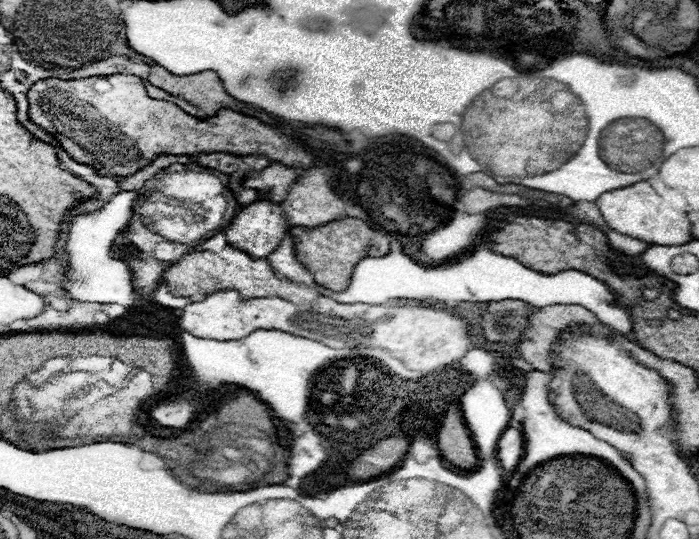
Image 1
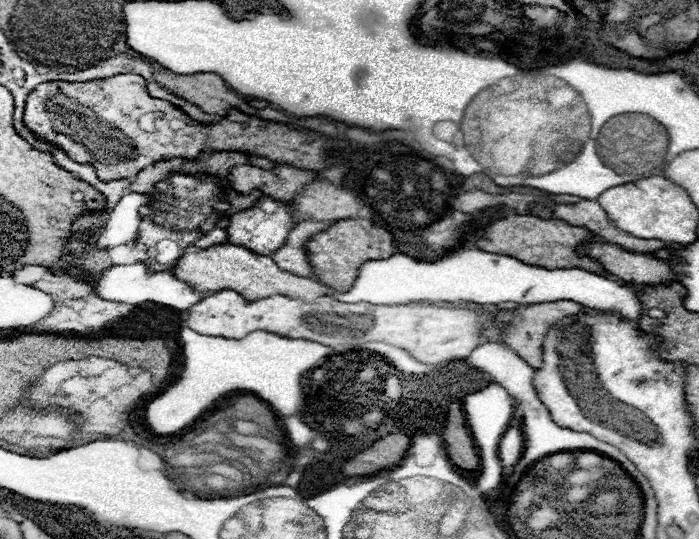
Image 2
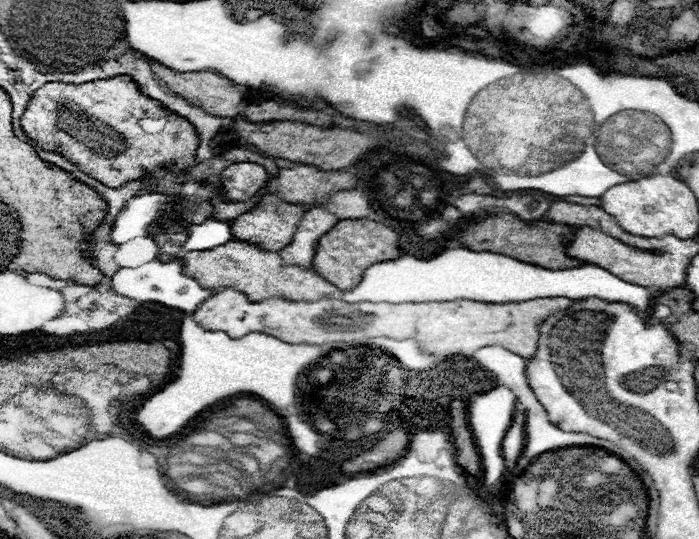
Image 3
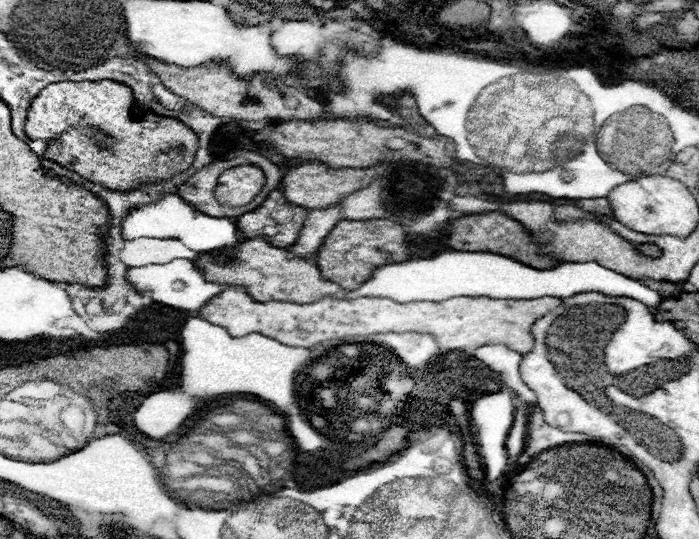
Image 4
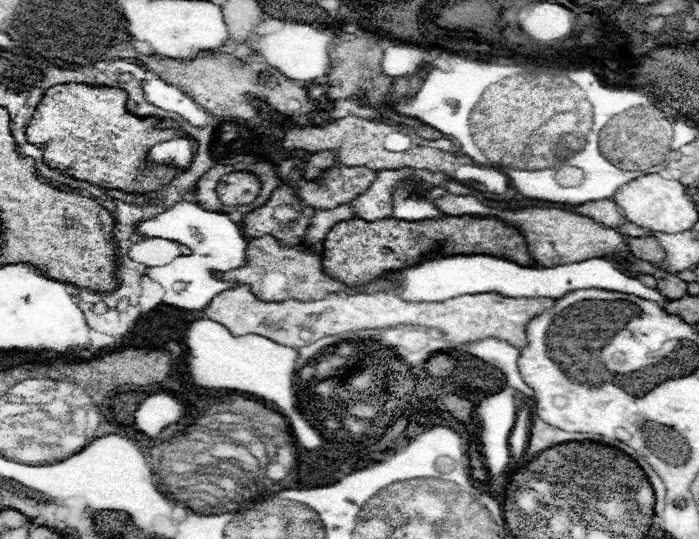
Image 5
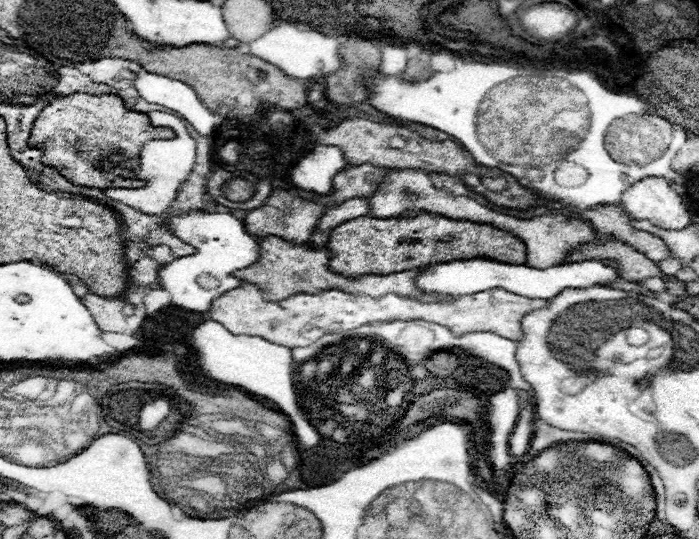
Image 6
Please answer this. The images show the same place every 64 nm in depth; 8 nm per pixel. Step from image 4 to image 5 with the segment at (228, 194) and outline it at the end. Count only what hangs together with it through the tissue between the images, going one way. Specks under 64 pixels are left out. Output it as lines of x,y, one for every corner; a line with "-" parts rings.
232,172
220,178
216,194
226,206
244,206
260,194
260,180
252,172

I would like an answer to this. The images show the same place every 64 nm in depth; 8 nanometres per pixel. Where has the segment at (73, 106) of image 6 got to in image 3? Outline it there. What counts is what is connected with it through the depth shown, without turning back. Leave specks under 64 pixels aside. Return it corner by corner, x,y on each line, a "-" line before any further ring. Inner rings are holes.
130,76
84,84
48,82
32,94
22,116
22,128
40,148
62,154
104,186
122,186
130,180
140,180
144,170
172,162
176,162
176,168
190,168
200,146
196,128
184,116
144,96
-
142,118
154,126
144,126
142,130

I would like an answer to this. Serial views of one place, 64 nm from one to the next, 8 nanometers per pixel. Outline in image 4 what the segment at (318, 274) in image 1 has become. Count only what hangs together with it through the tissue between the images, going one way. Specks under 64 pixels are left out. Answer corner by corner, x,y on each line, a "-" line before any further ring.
340,220
324,238
316,252
316,264
324,278
338,282
344,290
354,290
370,278
370,272
382,264
404,262
406,242
402,226
390,220

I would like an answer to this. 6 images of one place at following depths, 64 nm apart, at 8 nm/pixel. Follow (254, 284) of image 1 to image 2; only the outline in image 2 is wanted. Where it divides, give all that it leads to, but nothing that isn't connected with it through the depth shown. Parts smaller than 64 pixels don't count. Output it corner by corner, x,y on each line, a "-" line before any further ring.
220,244
208,250
200,250
196,254
184,254
178,264
172,268
174,276
186,284
190,284
198,292
214,292
214,290
238,290
244,298
268,298
270,294
286,294
286,298
298,298
302,302
314,302
320,296
328,296
330,292
336,292
324,284
320,284
316,278
300,278
288,272
282,272
270,256
254,254
242,246
236,244

